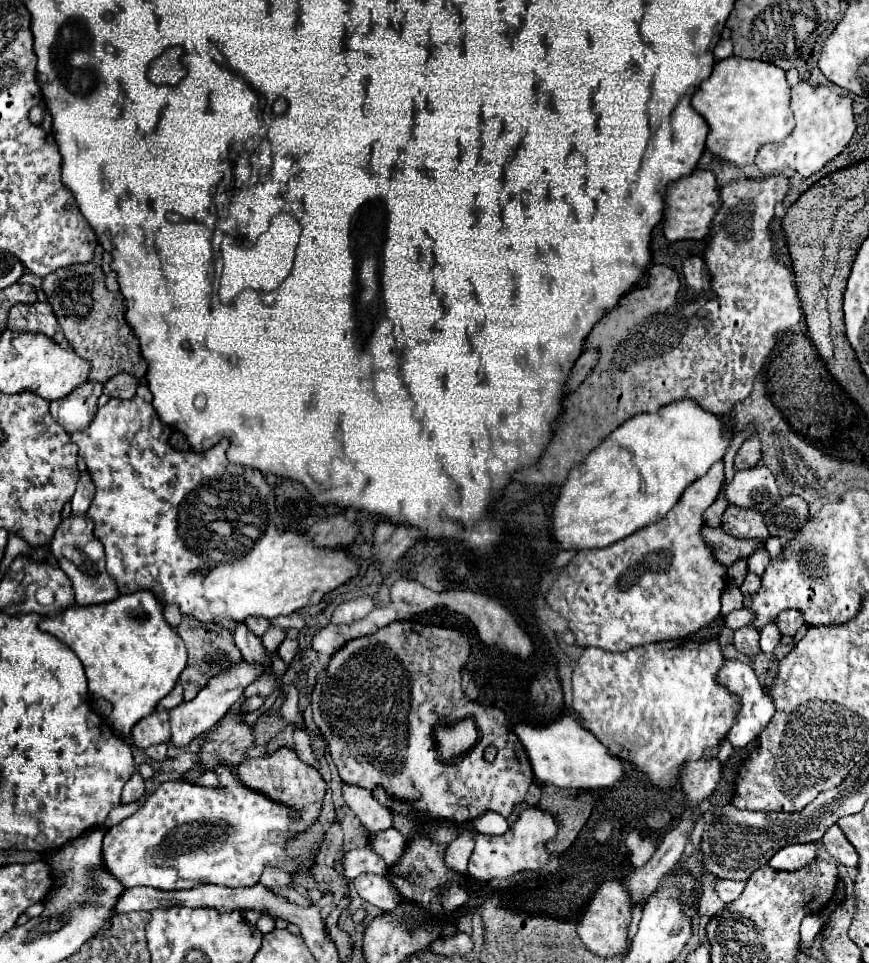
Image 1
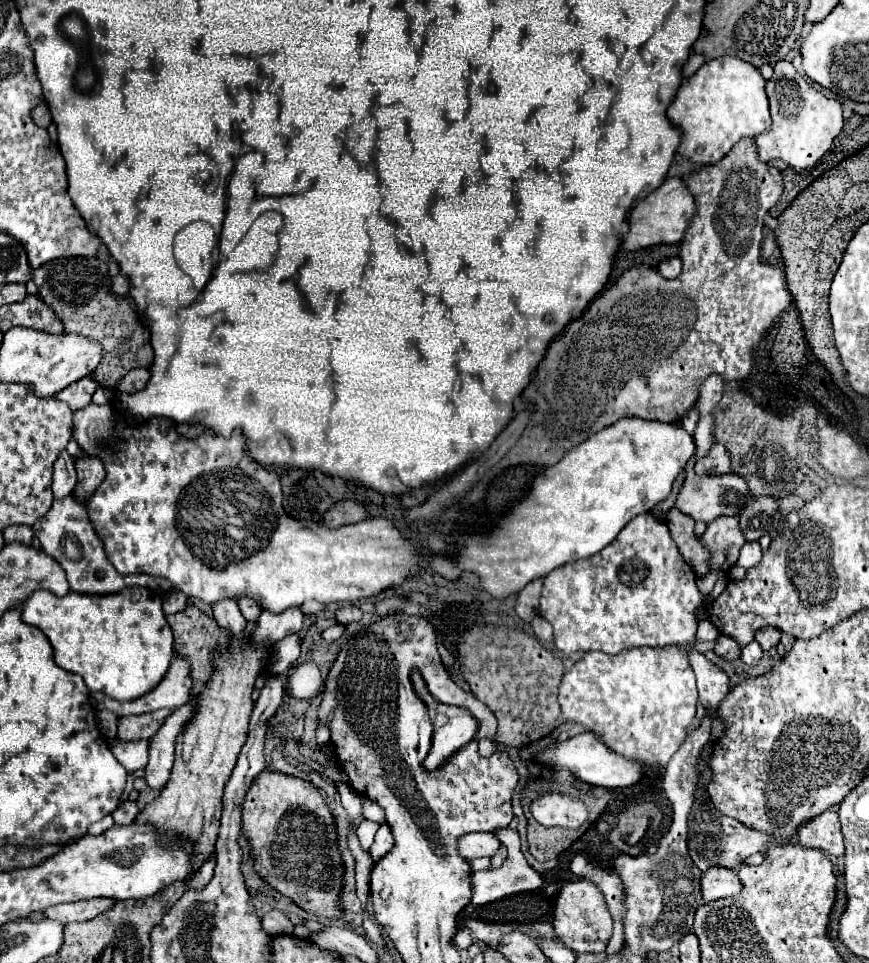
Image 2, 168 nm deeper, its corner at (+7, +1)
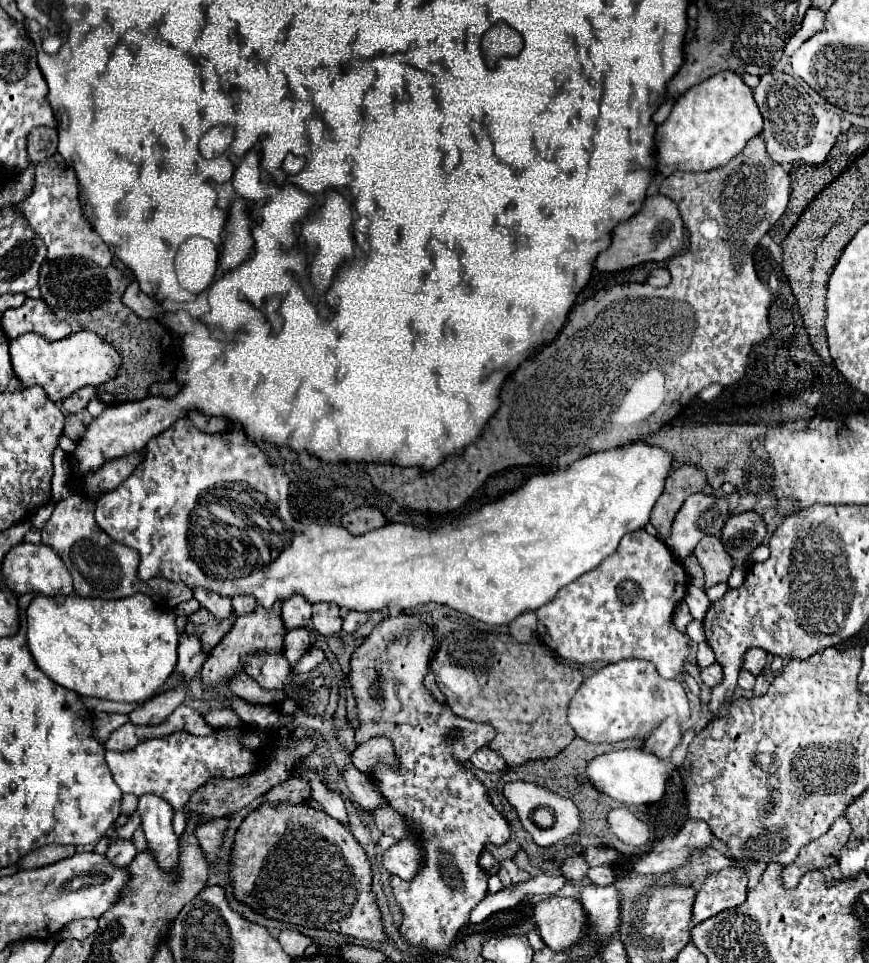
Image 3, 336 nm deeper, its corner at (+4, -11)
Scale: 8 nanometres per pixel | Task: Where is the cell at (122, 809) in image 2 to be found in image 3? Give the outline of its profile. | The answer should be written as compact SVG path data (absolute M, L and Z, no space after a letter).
M116 838L116 840L110 844L106 856L108 856L112 862L120 864L120 866L128 866L128 864L134 860L134 856L136 856L134 840L132 840L132 838L130 838L130 840L128 840L128 838Z

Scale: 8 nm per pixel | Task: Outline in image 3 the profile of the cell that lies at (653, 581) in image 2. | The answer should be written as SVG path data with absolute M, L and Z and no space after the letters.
M640 528L640 532L630 532L624 536L624 540L620 540L620 548L598 568L560 588L548 604L536 610L538 634L548 648L572 664L590 664L596 660L616 664L626 658L642 658L652 662L660 676L680 678L686 672L684 666L688 664L692 648L688 634L680 632L674 624L674 610L684 600L688 584L688 572L672 556L670 548L660 538L650 536L644 528Z

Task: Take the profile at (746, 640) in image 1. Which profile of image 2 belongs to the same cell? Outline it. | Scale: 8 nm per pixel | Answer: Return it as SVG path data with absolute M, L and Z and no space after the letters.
M723 634L717 638L713 652L715 652L717 656L725 658L725 660L737 660L739 654L741 654L741 650L739 650L737 644L735 644L735 640L731 640L729 636L723 636Z

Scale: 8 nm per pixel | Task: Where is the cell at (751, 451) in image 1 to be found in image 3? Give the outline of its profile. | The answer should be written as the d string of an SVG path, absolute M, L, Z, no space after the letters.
M694 464L672 470L672 476L668 476L664 494L656 502L656 508L652 510L652 516L650 516L650 522L658 530L658 538L666 540L672 534L674 516L678 514L684 500L690 494L702 492L706 486L708 486L706 474Z

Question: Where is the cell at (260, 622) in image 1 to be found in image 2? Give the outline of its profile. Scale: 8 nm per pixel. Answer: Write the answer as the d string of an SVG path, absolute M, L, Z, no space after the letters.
M241 598L241 600L237 600L237 602L239 602L239 610L241 610L241 614L245 616L249 628L253 630L253 628L255 628L255 622L257 622L257 616L261 614L259 604L257 604L255 600L249 600L249 598Z

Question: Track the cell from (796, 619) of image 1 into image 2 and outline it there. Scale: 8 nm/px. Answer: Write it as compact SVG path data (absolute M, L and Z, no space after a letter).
M761 628L757 634L755 634L755 640L761 644L761 650L769 650L773 646L779 644L779 638L781 638L781 632L777 628Z

